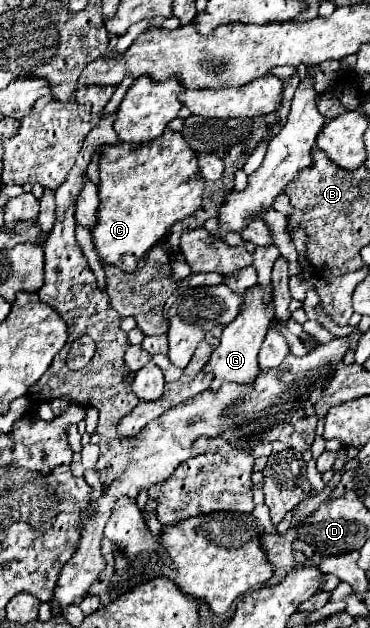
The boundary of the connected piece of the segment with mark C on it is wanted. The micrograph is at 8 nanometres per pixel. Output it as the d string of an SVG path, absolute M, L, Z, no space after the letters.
M165 130L161 138L145 144L105 144L99 158L99 210L97 222L89 228L95 250L103 266L117 266L123 272L133 272L143 254L159 244L171 230L171 226L191 216L201 206L203 178L197 166L197 156L181 134Z

